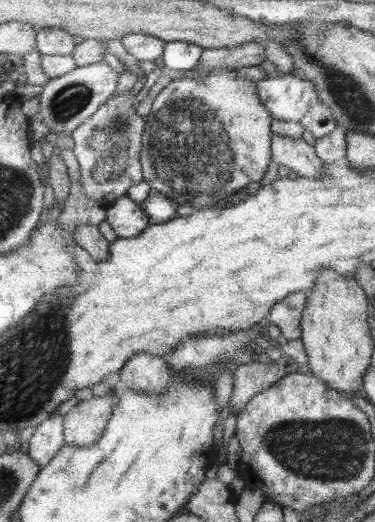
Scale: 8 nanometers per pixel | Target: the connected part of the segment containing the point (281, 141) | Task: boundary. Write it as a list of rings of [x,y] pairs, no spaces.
[[[278,133],[273,134],[273,161],[304,177],[321,177],[326,164],[318,157],[315,144]]]

